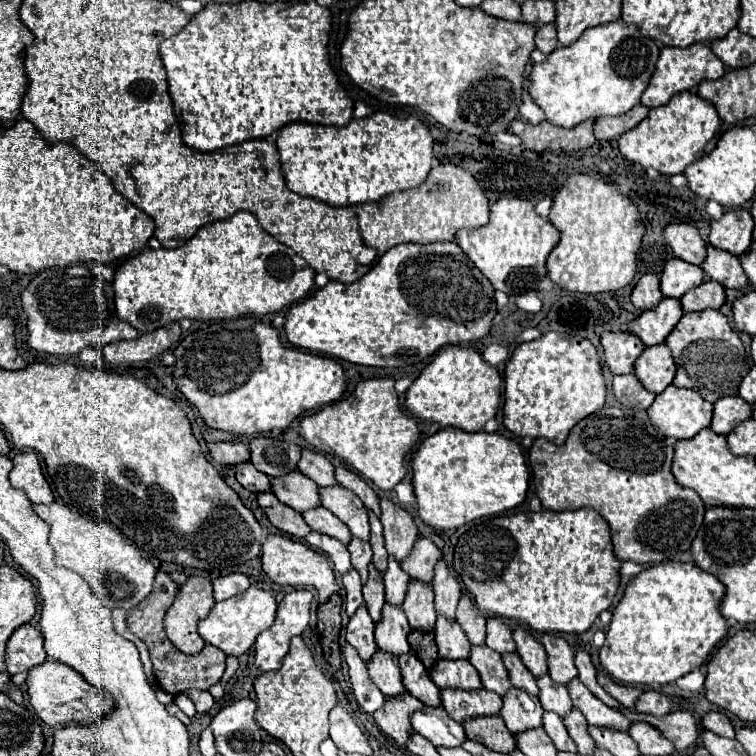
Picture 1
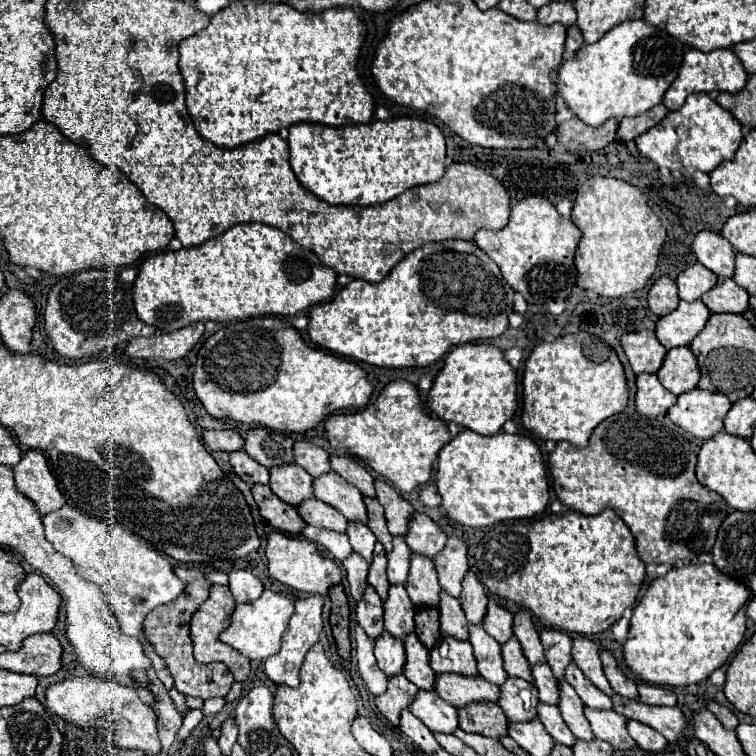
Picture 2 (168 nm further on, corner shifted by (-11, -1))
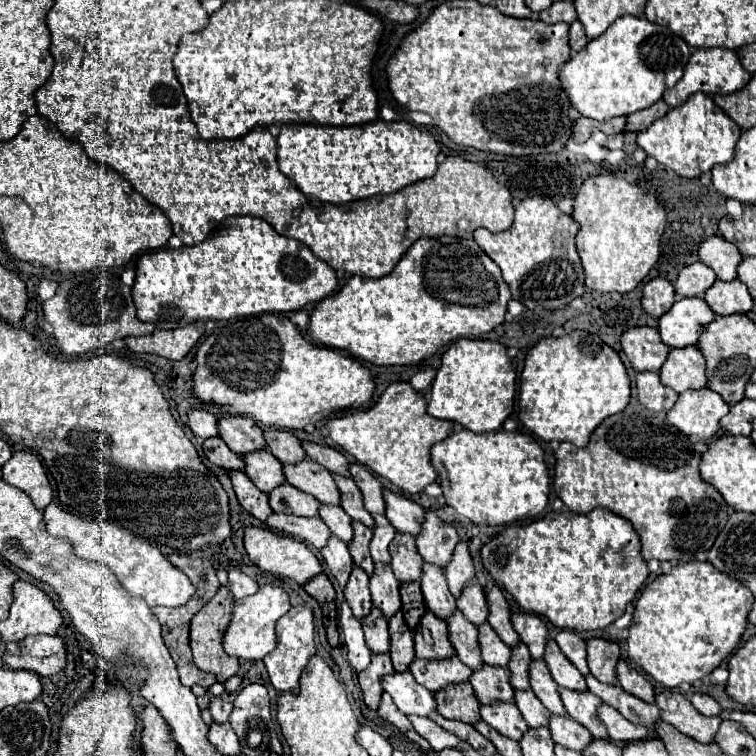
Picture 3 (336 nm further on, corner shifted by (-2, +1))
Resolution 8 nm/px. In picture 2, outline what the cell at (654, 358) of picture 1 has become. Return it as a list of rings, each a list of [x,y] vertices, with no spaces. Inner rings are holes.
[[[679,347],[679,349],[667,351],[665,361],[657,371],[657,377],[661,385],[673,395],[681,395],[683,391],[695,389],[699,381],[699,367],[691,349]]]

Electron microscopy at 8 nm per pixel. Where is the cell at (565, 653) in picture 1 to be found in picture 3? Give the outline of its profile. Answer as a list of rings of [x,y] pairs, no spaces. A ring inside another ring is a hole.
[[[512,613],[512,625],[514,631],[520,635],[520,641],[524,641],[530,649],[530,655],[534,659],[540,659],[546,649],[548,629],[544,621],[530,613]]]

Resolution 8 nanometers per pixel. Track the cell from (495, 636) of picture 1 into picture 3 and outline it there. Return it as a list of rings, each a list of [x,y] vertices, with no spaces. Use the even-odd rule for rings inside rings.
[[[472,579],[470,583],[466,583],[466,587],[462,589],[462,595],[456,599],[456,607],[464,613],[464,617],[470,623],[474,625],[486,623],[486,597],[478,579]]]

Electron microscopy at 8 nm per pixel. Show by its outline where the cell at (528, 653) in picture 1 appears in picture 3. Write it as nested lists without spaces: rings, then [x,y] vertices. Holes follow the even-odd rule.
[[[494,585],[494,587],[486,589],[484,593],[486,593],[486,601],[488,601],[488,623],[502,637],[504,643],[514,647],[520,641],[520,637],[518,637],[518,633],[514,633],[512,621],[510,621],[510,607],[508,607],[502,591]]]

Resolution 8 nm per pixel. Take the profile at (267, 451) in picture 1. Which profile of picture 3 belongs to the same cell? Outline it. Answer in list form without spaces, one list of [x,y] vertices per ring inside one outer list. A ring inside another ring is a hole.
[[[232,415],[220,417],[218,431],[224,443],[238,455],[256,449],[266,449],[262,429],[250,417],[232,417]]]

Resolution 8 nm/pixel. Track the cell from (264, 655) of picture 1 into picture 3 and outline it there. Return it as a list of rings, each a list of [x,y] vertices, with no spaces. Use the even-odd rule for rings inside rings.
[[[296,605],[292,607],[276,625],[276,633],[278,633],[278,647],[276,651],[272,651],[270,655],[264,657],[264,665],[268,669],[270,681],[274,685],[274,689],[278,693],[284,691],[292,691],[298,693],[298,679],[302,669],[306,667],[308,659],[316,653],[316,645],[314,645],[314,617],[312,611],[306,605]]]

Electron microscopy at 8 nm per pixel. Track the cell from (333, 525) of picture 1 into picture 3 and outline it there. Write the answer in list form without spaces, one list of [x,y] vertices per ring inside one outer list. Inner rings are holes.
[[[288,483],[270,491],[268,501],[276,513],[288,513],[288,515],[300,515],[300,517],[318,517],[318,501],[312,495],[292,487]]]

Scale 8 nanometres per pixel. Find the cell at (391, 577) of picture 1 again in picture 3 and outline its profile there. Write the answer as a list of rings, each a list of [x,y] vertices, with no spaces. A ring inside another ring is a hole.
[[[372,515],[374,517],[374,537],[370,541],[370,555],[374,563],[390,563],[388,545],[390,539],[394,539],[396,531],[390,527],[390,521],[384,515]]]

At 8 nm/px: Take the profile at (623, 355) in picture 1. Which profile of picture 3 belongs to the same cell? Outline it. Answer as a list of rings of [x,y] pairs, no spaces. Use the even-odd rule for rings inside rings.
[[[654,327],[628,329],[622,335],[620,343],[636,371],[660,371],[670,353]]]

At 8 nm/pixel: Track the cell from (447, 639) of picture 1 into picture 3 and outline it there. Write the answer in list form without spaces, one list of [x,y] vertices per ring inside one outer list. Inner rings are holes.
[[[424,563],[422,567],[422,595],[426,607],[440,619],[448,619],[456,609],[454,595],[450,595],[448,583],[444,579],[442,567],[434,567],[432,563]]]

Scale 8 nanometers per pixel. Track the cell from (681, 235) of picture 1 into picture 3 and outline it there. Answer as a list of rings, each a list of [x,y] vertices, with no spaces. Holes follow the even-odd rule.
[[[708,237],[700,245],[700,261],[714,269],[718,279],[732,281],[736,277],[738,263],[742,261],[742,255],[738,247],[734,247],[730,241],[722,237]]]

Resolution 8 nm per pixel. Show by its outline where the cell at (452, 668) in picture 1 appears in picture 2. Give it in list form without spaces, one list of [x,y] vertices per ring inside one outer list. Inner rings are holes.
[[[445,637],[445,641],[449,643],[449,657],[443,659],[439,655],[439,649],[435,647],[431,651],[431,669],[441,675],[441,673],[457,673],[457,675],[479,675],[477,673],[477,661],[471,649],[469,641],[457,641],[453,637]]]

